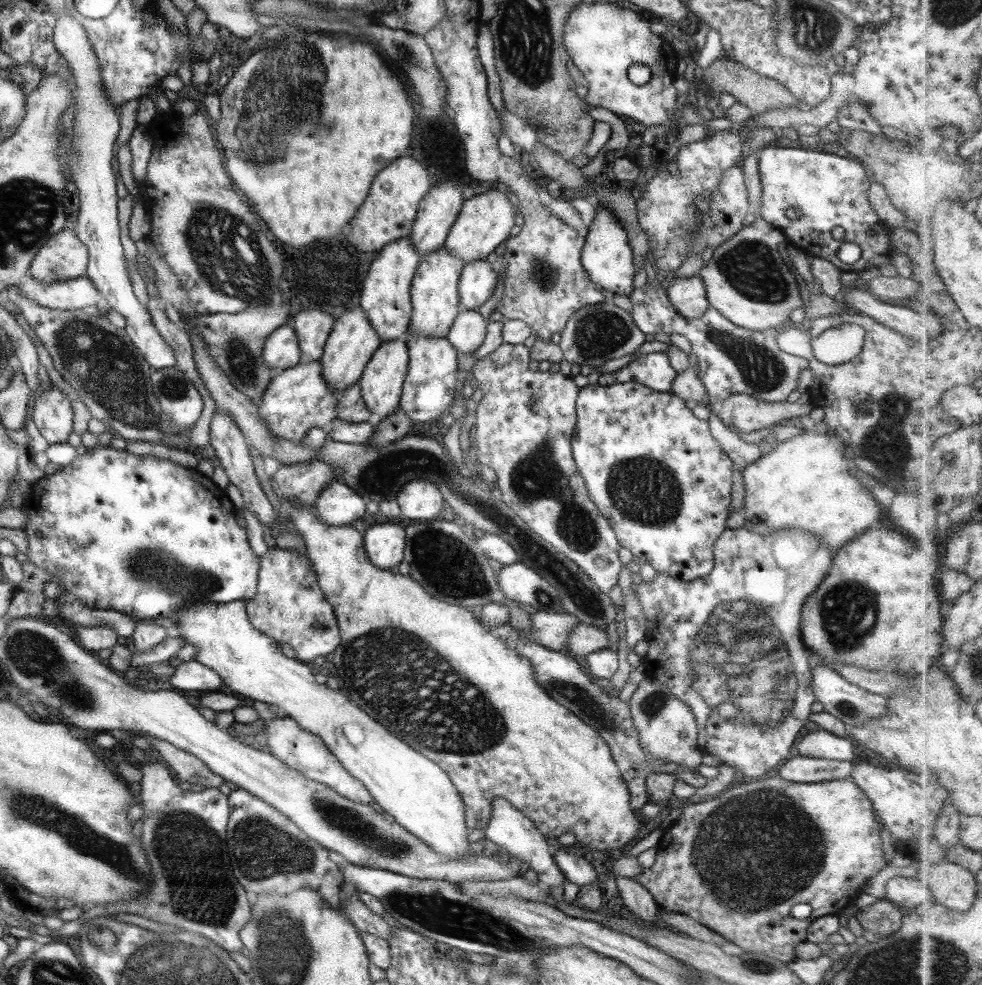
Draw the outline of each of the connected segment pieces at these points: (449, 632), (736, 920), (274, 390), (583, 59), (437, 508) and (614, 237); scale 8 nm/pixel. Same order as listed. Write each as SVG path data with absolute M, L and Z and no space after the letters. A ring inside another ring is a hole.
M313 458L307 460L307 462L281 465L269 478L273 490L283 502L282 508L285 510L286 518L288 518L291 528L303 539L308 561L314 571L319 589L322 591L326 602L333 609L340 642L333 651L331 664L335 666L343 686L347 688L349 700L355 702L355 706L359 706L367 716L375 718L387 732L391 732L395 738L407 742L407 746L411 746L415 752L423 754L425 758L434 762L447 774L463 801L467 829L484 829L487 826L487 822L489 822L489 816L491 816L491 798L501 796L501 798L505 798L507 802L510 802L515 810L519 810L523 816L527 816L545 840L548 838L557 839L563 833L571 833L575 842L591 850L611 850L611 848L623 847L633 840L637 832L639 832L639 826L642 824L641 818L638 814L635 814L635 810L629 807L629 791L611 757L609 747L595 730L587 726L587 723L581 722L577 716L571 714L563 706L560 706L544 694L543 688L533 678L533 670L531 670L531 664L529 664L527 658L519 656L508 643L493 636L481 626L476 618L475 610L463 609L456 605L447 605L445 602L429 597L429 594L409 576L400 576L398 573L391 574L389 570L375 569L375 566L372 566L367 561L365 550L363 550L363 536L350 525L329 526L329 524L321 522L315 516L311 506L315 505L315 499L319 498L319 493L323 491L323 487L327 483L338 482L335 470L329 464Z
M775 774L775 778L751 780L737 788L730 786L716 796L690 800L685 808L682 808L679 818L676 818L671 826L663 829L661 841L655 847L654 863L631 879L647 889L660 908L687 915L695 922L727 939L729 944L738 946L741 952L761 953L779 962L788 963L796 958L793 947L806 940L806 928L812 920L825 915L838 915L849 904L855 903L858 896L857 890L862 890L865 883L887 865L891 857L881 850L881 844L880 823L872 809L871 801L851 781L851 777L801 784L785 782ZM799 902L811 906L810 915L805 919L795 919L789 914L791 906Z
M307 362L283 369L281 374L272 377L263 391L263 398L255 406L259 418L265 420L265 426L271 434L299 444L309 428L330 432L331 422L337 416L337 401L338 393L321 378L320 363Z
M583 1L579 6L571 8L563 24L563 46L573 64L587 81L588 92L582 100L593 107L603 108L616 115L621 120L629 123L638 123L646 127L661 126L672 133L675 127L675 111L677 111L677 90L673 82L676 78L675 65L677 53L670 43L663 37L651 33L650 23L646 16L637 13L632 8L618 7L615 4L602 1L587 4ZM631 64L647 66L651 77L643 86L631 84L626 76L627 67Z
M425 479L408 480L395 499L401 514L409 520L431 520L445 508L437 486Z
M603 206L595 207L596 214L593 224L589 226L587 236L581 248L580 263L587 276L600 290L609 291L617 296L629 296L632 290L633 266L631 247L628 244L626 233L618 224L618 221Z

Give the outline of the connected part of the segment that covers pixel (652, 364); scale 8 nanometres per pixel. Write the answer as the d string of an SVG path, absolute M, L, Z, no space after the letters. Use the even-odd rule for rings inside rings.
M651 352L638 355L623 368L609 374L600 374L596 383L611 386L613 383L635 381L657 392L670 392L676 373L670 366L665 352Z

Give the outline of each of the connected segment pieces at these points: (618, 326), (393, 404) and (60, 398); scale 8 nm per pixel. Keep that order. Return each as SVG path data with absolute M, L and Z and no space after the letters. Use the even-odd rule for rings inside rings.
M603 300L597 304L583 306L571 314L560 332L557 346L563 353L563 361L596 369L611 358L633 353L643 342L645 335L635 326L630 313L613 305L611 301Z
M389 340L389 342L380 342L377 350L365 364L363 373L359 377L359 386L361 398L371 412L373 421L381 420L389 414L395 412L402 393L403 381L405 380L408 366L408 350L402 340Z
M43 388L32 396L32 420L48 444L67 442L72 432L71 403L58 388Z

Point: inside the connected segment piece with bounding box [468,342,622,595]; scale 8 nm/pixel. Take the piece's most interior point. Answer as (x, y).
(524, 421)

